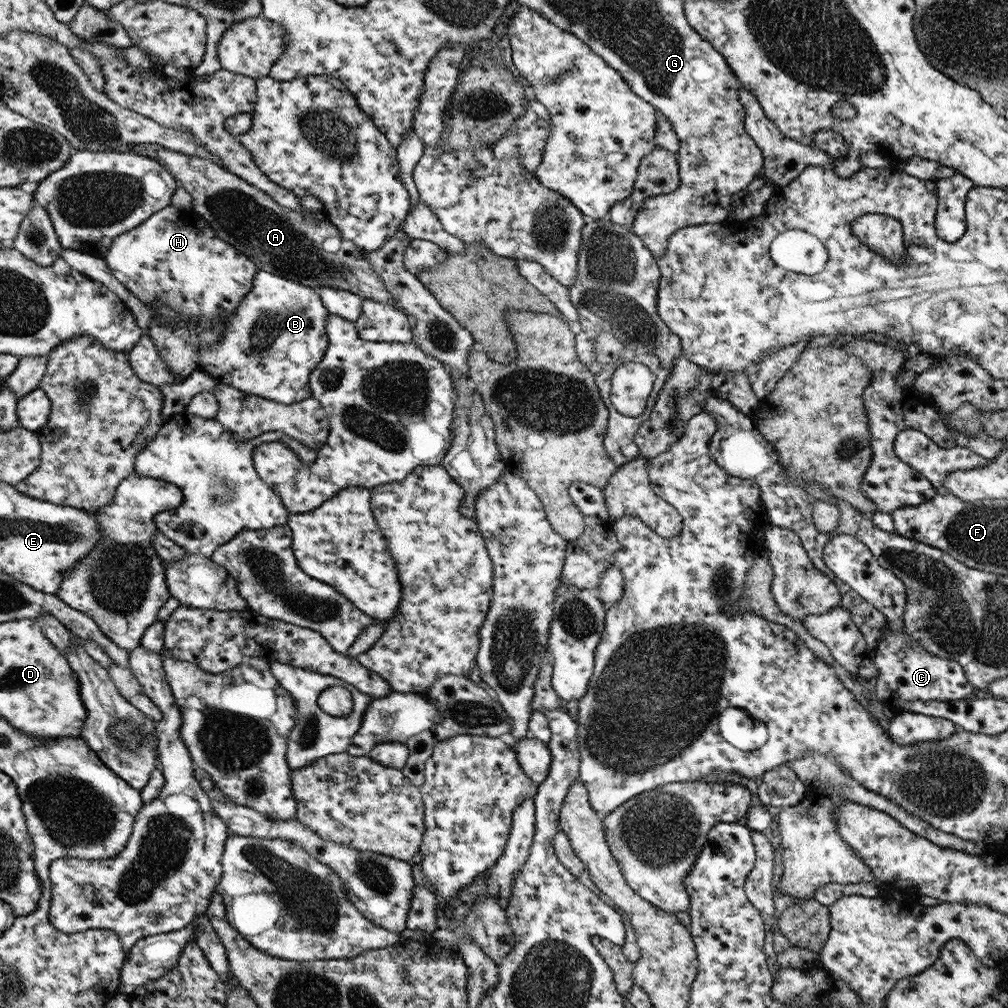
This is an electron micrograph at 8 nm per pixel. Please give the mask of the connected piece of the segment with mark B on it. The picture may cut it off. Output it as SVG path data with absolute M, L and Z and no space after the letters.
M258 271L253 280L253 291L242 300L236 314L228 320L228 326L221 336L221 342L203 346L199 350L199 370L214 377L217 383L234 385L247 393L254 393L282 404L300 403L310 398L312 388L309 379L313 368L325 356L328 350L328 316L329 309L321 300L318 289L298 284L284 276L272 272Z

